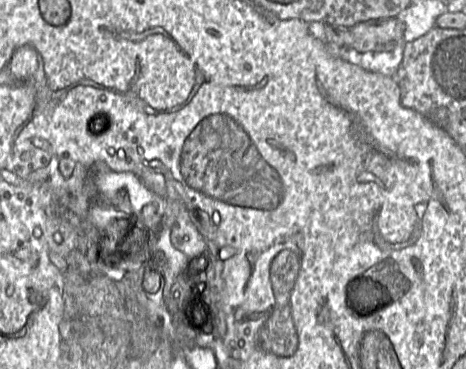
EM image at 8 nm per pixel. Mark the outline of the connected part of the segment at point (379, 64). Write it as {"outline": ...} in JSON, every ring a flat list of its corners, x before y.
{"outline":[[404,45,386,52,358,52,355,49,340,49,340,57,363,69,386,76,393,76,403,58]]}

